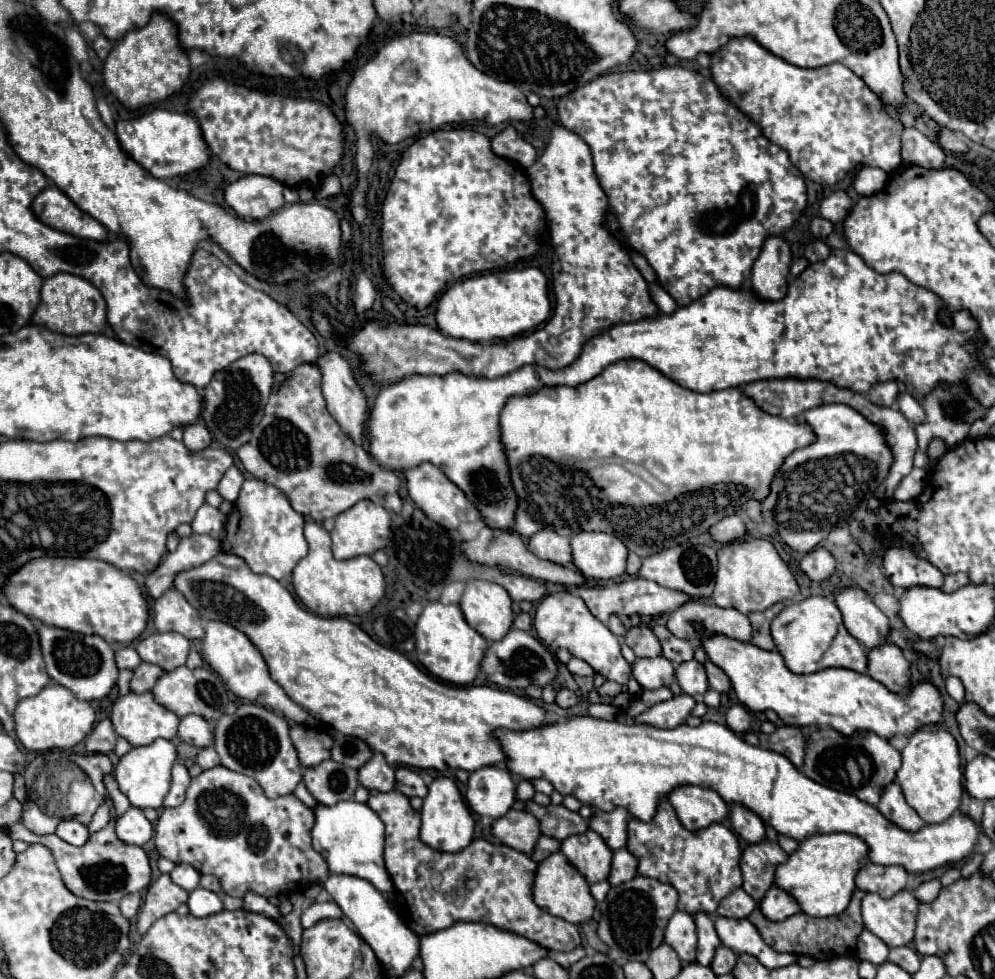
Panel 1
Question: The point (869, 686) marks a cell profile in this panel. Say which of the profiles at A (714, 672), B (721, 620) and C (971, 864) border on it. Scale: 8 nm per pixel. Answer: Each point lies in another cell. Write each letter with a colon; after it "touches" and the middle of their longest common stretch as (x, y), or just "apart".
A: touches (722, 670)
B: touches (727, 637)
C: apart

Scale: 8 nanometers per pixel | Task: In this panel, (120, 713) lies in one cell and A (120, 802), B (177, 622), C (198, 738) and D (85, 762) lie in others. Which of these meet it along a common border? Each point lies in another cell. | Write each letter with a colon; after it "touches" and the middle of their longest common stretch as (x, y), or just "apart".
A: apart
B: apart
C: touches (177, 729)
D: apart

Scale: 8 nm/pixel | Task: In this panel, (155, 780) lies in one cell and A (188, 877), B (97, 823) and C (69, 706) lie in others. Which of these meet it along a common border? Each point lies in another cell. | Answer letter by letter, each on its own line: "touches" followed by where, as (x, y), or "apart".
A: apart
B: apart
C: apart

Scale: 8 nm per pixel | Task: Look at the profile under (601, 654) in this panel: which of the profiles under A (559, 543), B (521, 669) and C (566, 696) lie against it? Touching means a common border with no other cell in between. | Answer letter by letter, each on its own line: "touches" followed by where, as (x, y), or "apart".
A: apart
B: touches (542, 642)
C: apart

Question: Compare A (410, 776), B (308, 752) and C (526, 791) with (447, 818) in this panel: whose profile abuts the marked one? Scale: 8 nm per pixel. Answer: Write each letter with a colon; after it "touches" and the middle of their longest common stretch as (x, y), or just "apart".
A: touches (427, 790)
B: apart
C: apart

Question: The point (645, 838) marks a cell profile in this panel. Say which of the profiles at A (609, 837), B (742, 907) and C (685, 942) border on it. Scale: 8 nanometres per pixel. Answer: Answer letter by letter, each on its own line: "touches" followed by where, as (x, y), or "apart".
A: touches (627, 831)
B: touches (724, 897)
C: touches (686, 912)

